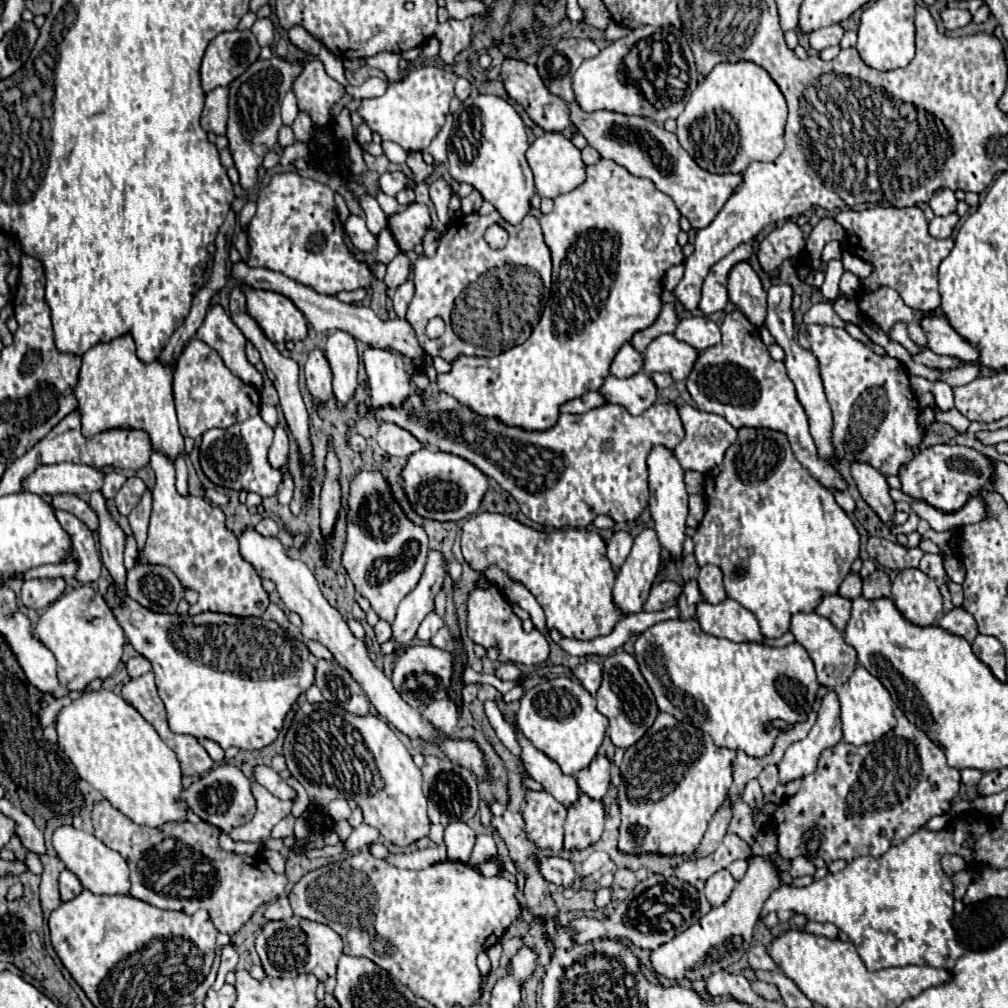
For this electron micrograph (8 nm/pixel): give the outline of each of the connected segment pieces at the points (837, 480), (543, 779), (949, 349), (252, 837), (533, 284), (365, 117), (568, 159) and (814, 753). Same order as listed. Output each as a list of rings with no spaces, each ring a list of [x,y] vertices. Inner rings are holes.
[[[735,309],[727,313],[725,321],[721,323],[721,333],[721,345],[699,353],[691,373],[685,379],[687,391],[691,393],[691,399],[695,401],[697,409],[721,415],[737,429],[765,427],[785,433],[791,451],[799,459],[799,463],[805,465],[821,485],[837,487],[843,491],[847,485],[841,479],[839,471],[817,455],[815,441],[809,433],[809,421],[795,395],[795,385],[789,379],[785,365],[781,361],[771,359],[767,345],[759,337],[759,329],[749,323],[749,319],[739,309]]]
[[[517,729],[517,739],[523,747],[521,753],[521,761],[525,771],[529,773],[531,779],[535,779],[537,783],[543,785],[543,789],[553,795],[561,805],[571,807],[573,803],[577,803],[579,799],[579,787],[575,777],[563,775],[563,771],[559,769],[559,765],[555,761],[551,761],[545,753],[537,751],[529,739],[523,737],[523,733]]]
[[[929,313],[921,319],[921,327],[927,335],[927,347],[937,355],[949,355],[963,361],[977,361],[977,347],[969,345],[963,337],[955,333],[955,329],[935,313]]]
[[[253,783],[251,789],[253,789],[253,795],[257,799],[257,813],[255,813],[255,817],[247,825],[233,829],[229,835],[235,841],[261,843],[263,839],[269,837],[273,825],[279,823],[279,819],[283,819],[285,815],[291,813],[293,801],[281,801],[281,799],[277,799],[265,787],[261,787],[259,783]]]
[[[497,211],[485,217],[479,213],[461,215],[459,219],[453,219],[449,229],[443,233],[435,257],[427,259],[421,255],[415,261],[413,283],[415,283],[415,295],[413,301],[409,303],[407,321],[415,329],[419,345],[431,357],[437,355],[443,357],[445,361],[453,361],[459,355],[495,357],[505,349],[521,345],[525,339],[529,339],[533,327],[539,323],[551,293],[551,253],[543,241],[541,225],[533,215],[527,215],[519,225],[509,225],[507,221],[501,221],[501,215]],[[491,225],[501,225],[509,235],[509,241],[503,249],[491,249],[483,239],[487,227]],[[431,317],[441,317],[447,325],[445,333],[439,339],[429,339],[425,335],[425,327]]]
[[[421,67],[409,71],[401,83],[391,83],[387,93],[377,99],[363,99],[357,115],[371,129],[377,131],[385,141],[395,141],[407,153],[425,149],[431,139],[439,133],[449,113],[449,101],[453,99],[453,85],[457,75],[437,67]]]
[[[545,133],[537,137],[535,143],[527,151],[527,161],[535,177],[535,187],[537,187],[539,197],[555,199],[563,193],[573,191],[585,181],[585,163],[581,159],[581,151],[561,133]]]
[[[829,691],[817,711],[817,721],[803,741],[787,747],[783,761],[779,763],[779,781],[801,779],[805,773],[813,773],[823,749],[833,747],[841,741],[841,721],[839,721],[839,699],[835,691]]]

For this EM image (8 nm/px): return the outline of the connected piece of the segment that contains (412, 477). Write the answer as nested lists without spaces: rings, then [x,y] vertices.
[[[429,447],[407,457],[401,469],[401,481],[413,511],[433,521],[459,521],[473,515],[487,491],[487,477],[475,465],[469,465],[463,457],[453,457],[451,453]]]

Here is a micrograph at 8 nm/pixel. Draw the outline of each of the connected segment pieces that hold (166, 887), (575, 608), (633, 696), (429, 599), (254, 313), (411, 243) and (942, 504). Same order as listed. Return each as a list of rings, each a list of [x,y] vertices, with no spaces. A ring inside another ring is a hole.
[[[101,801],[93,807],[93,825],[99,825],[99,837],[101,841],[117,851],[131,869],[131,895],[165,911],[183,911],[187,915],[195,913],[197,909],[205,909],[211,915],[211,921],[217,931],[233,935],[237,933],[255,913],[257,907],[277,899],[285,885],[287,875],[273,873],[273,869],[267,865],[263,857],[247,857],[247,855],[233,855],[225,853],[219,847],[217,841],[217,827],[201,821],[201,823],[169,823],[161,829],[151,829],[133,823],[129,817],[125,817],[121,811],[117,811],[109,801]]]
[[[479,513],[463,523],[461,549],[475,571],[483,573],[493,563],[511,579],[521,581],[543,607],[547,629],[555,627],[569,639],[591,641],[607,635],[621,617],[611,597],[615,573],[605,557],[605,541],[595,531],[555,529],[543,533],[507,515]]]
[[[617,651],[605,659],[603,683],[595,699],[597,699],[597,711],[601,711],[609,719],[609,737],[613,745],[621,749],[635,745],[647,733],[647,729],[653,725],[653,721],[659,715],[659,707],[655,703],[653,691],[643,679],[635,657],[625,651]]]
[[[429,551],[427,565],[423,571],[423,577],[419,579],[417,587],[401,601],[397,617],[391,625],[391,639],[399,645],[395,655],[401,655],[413,641],[419,623],[425,619],[427,613],[433,611],[433,597],[437,591],[441,591],[445,575],[445,563],[443,555],[439,551]]]
[[[241,285],[245,311],[261,327],[271,343],[301,341],[307,337],[307,321],[301,311],[281,293]]]
[[[413,203],[403,213],[389,217],[389,229],[401,251],[411,251],[417,243],[421,243],[429,227],[431,227],[429,209],[419,203]]]
[[[931,445],[921,449],[907,465],[901,465],[899,471],[899,479],[901,479],[901,491],[917,501],[925,501],[927,505],[943,511],[943,513],[955,513],[959,511],[969,497],[977,497],[983,491],[989,489],[991,479],[993,479],[993,461],[981,453],[977,453],[975,449],[969,447],[959,447],[959,445]]]

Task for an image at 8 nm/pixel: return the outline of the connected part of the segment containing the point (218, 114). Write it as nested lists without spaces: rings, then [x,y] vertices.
[[[227,87],[213,89],[205,95],[205,107],[203,107],[203,113],[201,113],[203,131],[211,131],[215,135],[225,135],[227,95],[229,95]]]

